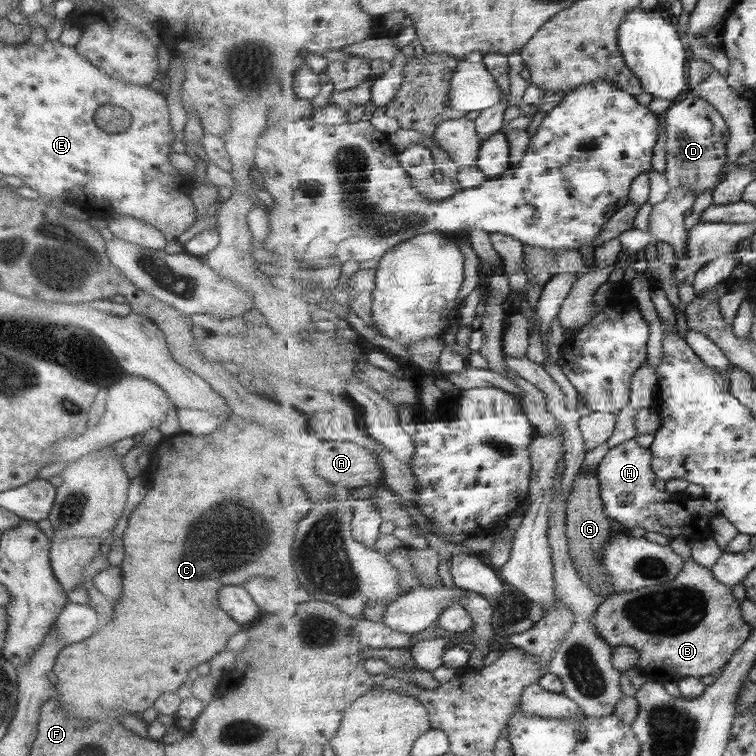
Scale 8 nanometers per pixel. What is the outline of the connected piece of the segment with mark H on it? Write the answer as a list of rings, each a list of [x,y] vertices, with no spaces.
[[[634,439],[611,448],[606,453],[597,468],[597,476],[609,518],[619,522],[624,530],[640,526],[646,532],[659,532],[670,539],[689,538],[695,543],[711,537],[711,522],[721,514],[718,504],[711,502],[707,496],[692,499],[683,492],[683,495],[674,497],[666,490],[659,490],[655,486],[657,476],[652,468],[652,458],[650,449],[641,446]]]

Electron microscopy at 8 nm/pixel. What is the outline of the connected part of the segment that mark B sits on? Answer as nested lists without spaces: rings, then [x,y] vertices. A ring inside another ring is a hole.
[[[692,557],[679,578],[663,586],[643,587],[629,592],[617,592],[602,601],[595,612],[595,629],[613,648],[629,646],[639,652],[641,668],[658,682],[681,681],[687,676],[719,678],[731,663],[734,655],[751,638],[751,626],[741,614],[741,602],[735,598],[733,587],[719,582],[714,572],[701,566]]]

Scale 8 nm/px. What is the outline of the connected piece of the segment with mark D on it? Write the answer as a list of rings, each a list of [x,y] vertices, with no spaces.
[[[684,96],[662,114],[667,132],[667,169],[664,176],[672,188],[689,187],[695,196],[701,196],[707,188],[721,184],[731,168],[724,169],[727,160],[727,142],[730,140],[729,125],[724,116],[703,97]]]

